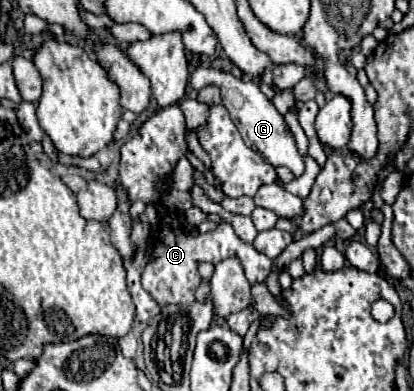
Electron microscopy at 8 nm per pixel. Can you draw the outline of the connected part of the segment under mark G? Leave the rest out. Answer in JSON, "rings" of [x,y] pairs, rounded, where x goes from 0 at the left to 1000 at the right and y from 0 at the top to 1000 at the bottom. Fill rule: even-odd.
{"rings":[[[481,169],[461,199],[457,199],[457,215],[461,225],[471,230],[486,230],[495,225],[500,215],[519,215],[534,225],[534,251],[539,251],[539,271],[553,281],[558,292],[558,307],[568,312],[568,322],[577,327],[582,338],[582,353],[587,363],[616,384],[640,414],[650,414],[655,425],[674,430],[674,425],[688,425],[708,440],[708,450],[727,450],[737,440],[737,409],[727,399],[727,389],[717,384],[717,368],[713,368],[713,353],[708,343],[693,332],[693,317],[688,317],[688,302],[655,271],[650,251],[626,230],[626,220],[616,220],[611,210],[587,210],[548,184],[529,184],[529,179],[514,179],[514,174],[495,174],[495,169]]]}

